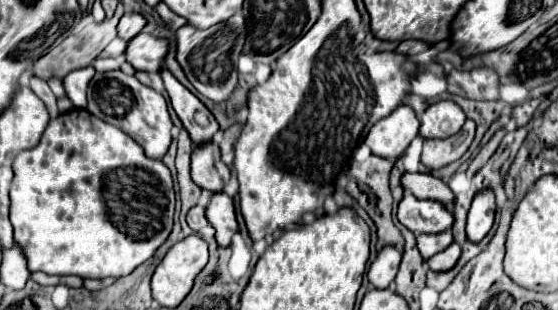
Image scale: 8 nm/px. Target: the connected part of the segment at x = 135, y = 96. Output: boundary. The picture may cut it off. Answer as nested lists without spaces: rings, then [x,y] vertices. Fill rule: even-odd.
[[[121,70],[115,72],[97,72],[89,82],[89,106],[87,110],[115,126],[121,126],[139,146],[145,148],[145,156],[161,160],[171,144],[173,122],[167,112],[167,100],[153,88],[141,84],[135,76],[127,76]]]

